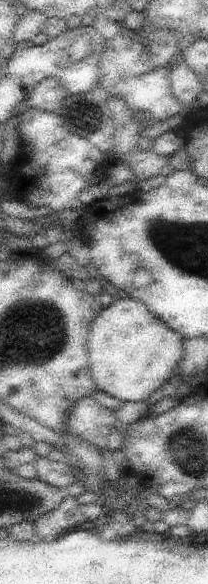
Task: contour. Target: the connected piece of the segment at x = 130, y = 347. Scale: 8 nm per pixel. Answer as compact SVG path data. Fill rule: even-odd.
M127 297L103 307L93 321L87 347L96 389L121 401L147 401L171 376L185 353L183 336L153 315L143 301Z

